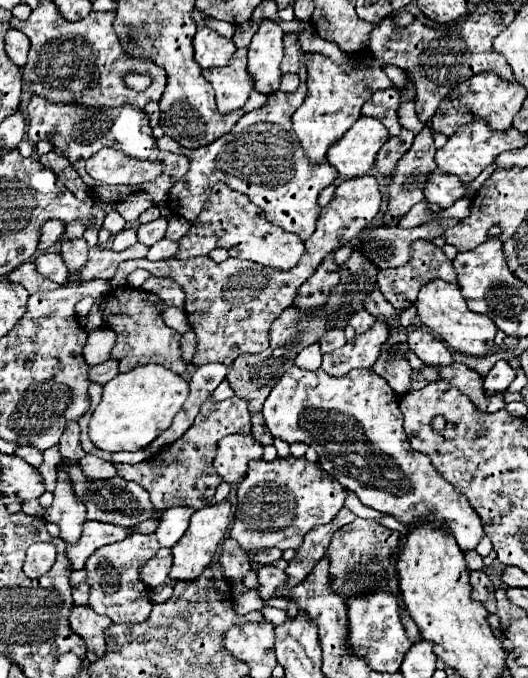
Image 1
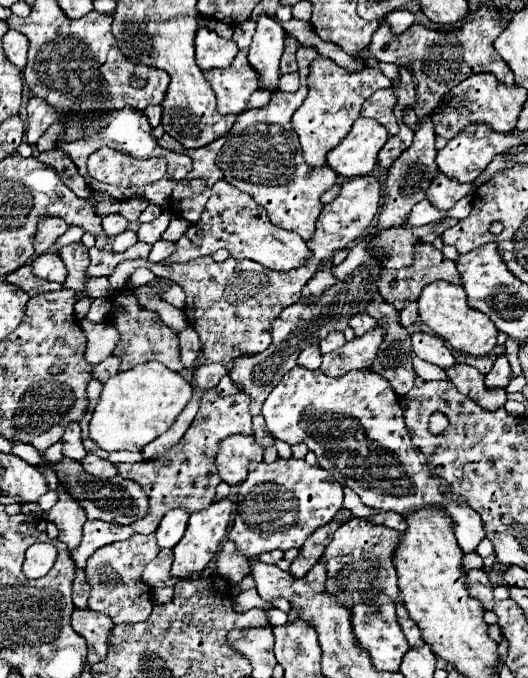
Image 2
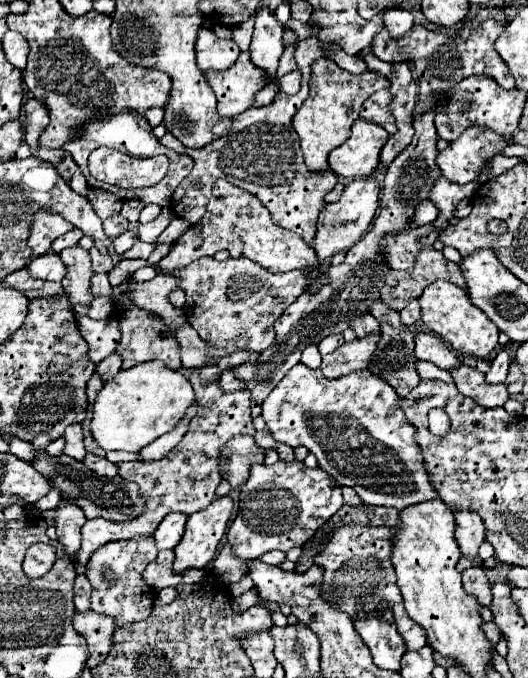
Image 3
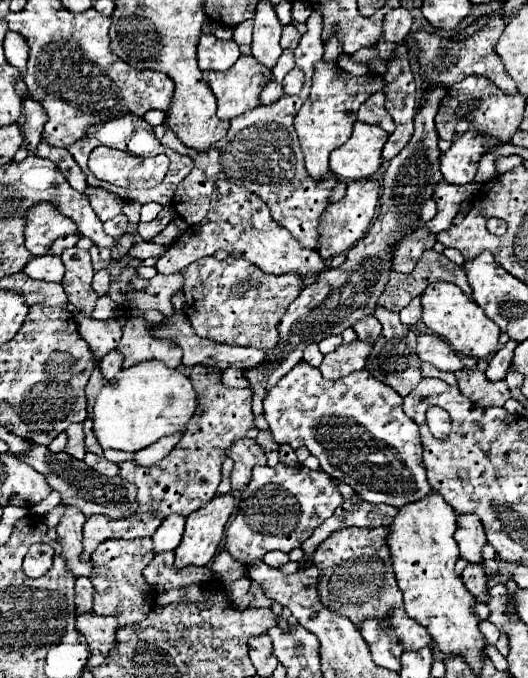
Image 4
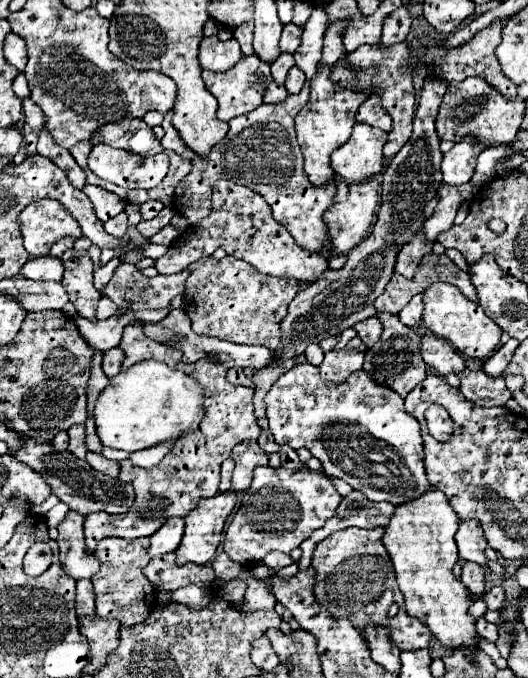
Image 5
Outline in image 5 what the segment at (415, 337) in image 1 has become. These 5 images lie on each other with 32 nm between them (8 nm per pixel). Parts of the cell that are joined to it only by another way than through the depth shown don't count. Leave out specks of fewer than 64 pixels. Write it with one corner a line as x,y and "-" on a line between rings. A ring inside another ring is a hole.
422,336
420,340
420,354
422,360
436,368
440,374
450,374
450,372
462,372
464,358
442,338
438,336

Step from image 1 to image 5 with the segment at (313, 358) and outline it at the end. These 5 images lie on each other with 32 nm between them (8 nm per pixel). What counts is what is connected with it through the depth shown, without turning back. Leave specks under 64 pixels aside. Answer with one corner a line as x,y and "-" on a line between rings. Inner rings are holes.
310,344
310,346
304,350
304,356
306,356
306,360
308,360
310,364
314,364
314,366
318,366
318,364
322,362
322,358
324,358
324,354
322,354
322,350
320,350
318,344

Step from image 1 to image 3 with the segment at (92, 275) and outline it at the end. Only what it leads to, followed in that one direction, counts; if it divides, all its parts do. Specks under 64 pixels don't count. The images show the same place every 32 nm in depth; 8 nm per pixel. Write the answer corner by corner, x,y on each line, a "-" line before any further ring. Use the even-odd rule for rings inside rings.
90,248
90,258
92,258
92,272
100,274
100,272
110,272
120,260
128,258
128,254
100,254
98,248

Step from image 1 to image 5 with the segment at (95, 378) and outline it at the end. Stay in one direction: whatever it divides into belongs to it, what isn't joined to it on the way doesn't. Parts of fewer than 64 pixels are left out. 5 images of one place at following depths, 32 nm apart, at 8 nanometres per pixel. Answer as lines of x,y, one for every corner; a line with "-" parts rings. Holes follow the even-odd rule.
112,348
104,354
104,360
102,360
102,370
108,378
114,378
120,368
122,368
122,360
124,360
124,352
120,348

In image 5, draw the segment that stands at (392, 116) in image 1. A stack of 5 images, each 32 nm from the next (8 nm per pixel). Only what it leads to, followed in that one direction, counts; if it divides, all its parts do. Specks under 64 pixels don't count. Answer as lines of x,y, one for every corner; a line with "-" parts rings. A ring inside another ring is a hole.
372,94
360,106
360,110
356,114
356,120
358,122
364,122
364,124
370,124
370,126
378,126
384,132
390,132
392,130
392,118
388,116
388,112
384,112
384,108
380,104
380,96
376,96
376,94

